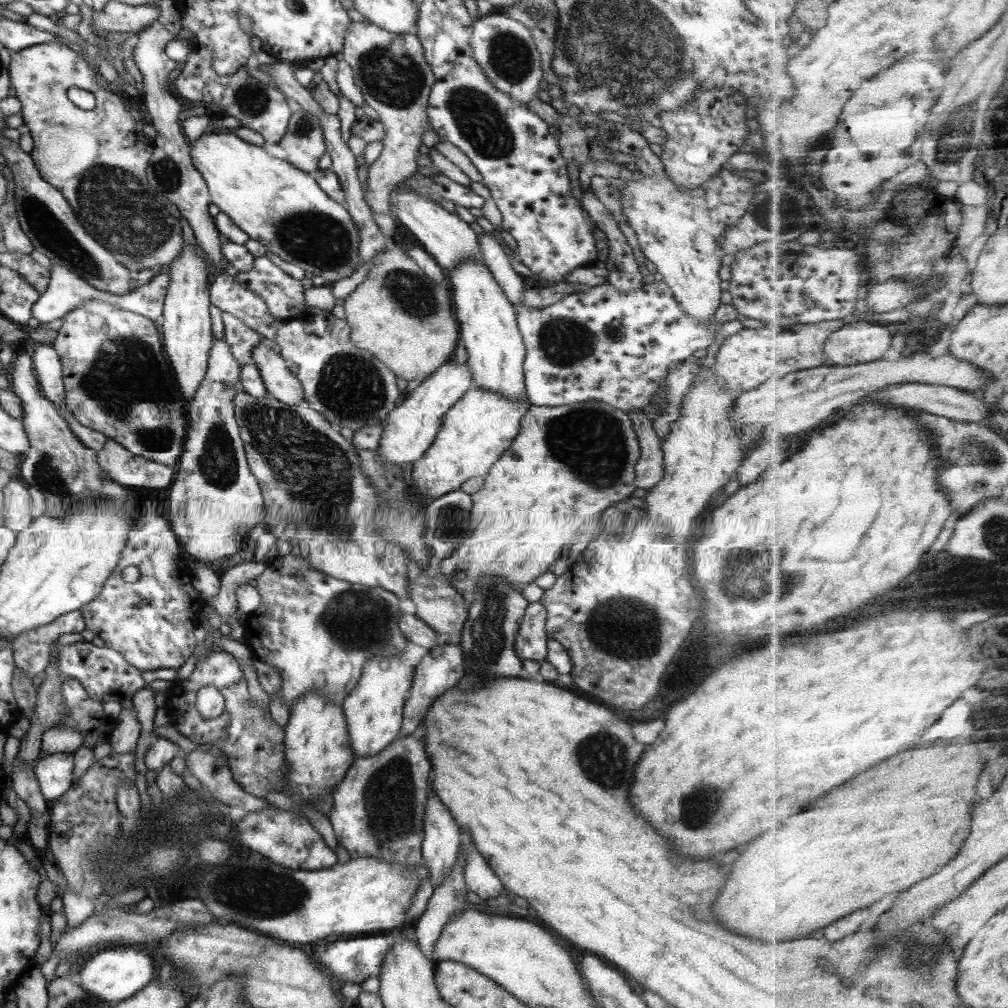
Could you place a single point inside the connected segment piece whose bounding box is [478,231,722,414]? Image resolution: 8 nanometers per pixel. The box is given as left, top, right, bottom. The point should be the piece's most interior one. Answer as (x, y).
(602, 345)

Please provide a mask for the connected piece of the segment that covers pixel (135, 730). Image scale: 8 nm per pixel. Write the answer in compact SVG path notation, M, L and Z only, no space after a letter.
M122 709L109 738L112 750L118 754L132 753L136 748L142 725L135 709Z

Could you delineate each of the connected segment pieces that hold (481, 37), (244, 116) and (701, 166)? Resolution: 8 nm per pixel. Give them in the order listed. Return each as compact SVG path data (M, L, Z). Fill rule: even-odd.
M496 10L484 15L477 19L470 46L474 50L474 60L482 68L482 74L490 78L496 90L508 94L526 108L534 97L538 97L540 82L544 80L541 55L534 45L531 32L521 22L516 22Z
M193 48L184 68L173 78L174 91L185 102L211 102L220 104L228 117L239 120L240 127L252 129L265 138L266 142L277 144L286 133L292 112L286 103L287 98L280 90L266 86L252 78L246 67L241 67L231 76L219 76L212 69L212 58L206 48Z
M713 89L710 91L698 92L691 104L686 109L678 109L678 111L670 111L662 113L659 118L661 128L668 135L667 141L662 144L662 159L665 174L667 174L676 185L680 185L682 189L698 189L706 183L710 183L712 176L723 170L723 164L726 159L738 153L738 147L744 144L744 139L748 134L746 127L746 104L745 98L732 89Z

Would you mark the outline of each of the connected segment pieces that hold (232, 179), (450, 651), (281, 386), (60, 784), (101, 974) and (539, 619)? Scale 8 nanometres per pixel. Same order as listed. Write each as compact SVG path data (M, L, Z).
M204 133L188 143L194 168L202 174L208 186L210 202L227 214L249 238L258 240L267 250L290 264L300 266L308 274L322 276L328 285L334 287L360 268L357 226L344 206L320 190L313 174L296 168L288 161L270 157L262 147L244 141L234 133Z
M446 644L444 647L434 647L422 658L420 664L414 669L412 684L408 692L407 701L403 708L403 721L400 736L419 732L425 714L442 694L456 686L459 678L463 677L466 670L464 655L459 644Z
M262 338L254 345L253 363L258 367L267 392L280 402L300 406L303 398L301 382L288 369L288 362L279 353L277 346Z
M61 752L42 756L35 766L35 775L47 802L56 801L72 788L75 781L74 769L73 753Z
M118 946L115 949L107 948L99 951L92 957L76 977L78 984L87 990L87 993L101 998L104 1002L118 1004L120 1000L133 997L154 978L154 957L148 948L138 950L130 946Z
M541 601L528 603L515 640L515 650L522 661L542 662L547 657L546 619L547 610Z

